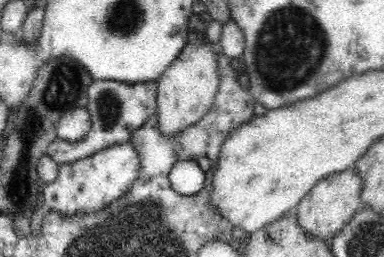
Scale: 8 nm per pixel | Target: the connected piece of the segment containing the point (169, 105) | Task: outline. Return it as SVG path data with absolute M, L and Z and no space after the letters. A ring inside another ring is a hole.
M206 35L203 40L186 42L181 53L158 77L155 121L162 137L177 139L178 133L200 121L211 109L219 85L218 60L213 47Z

